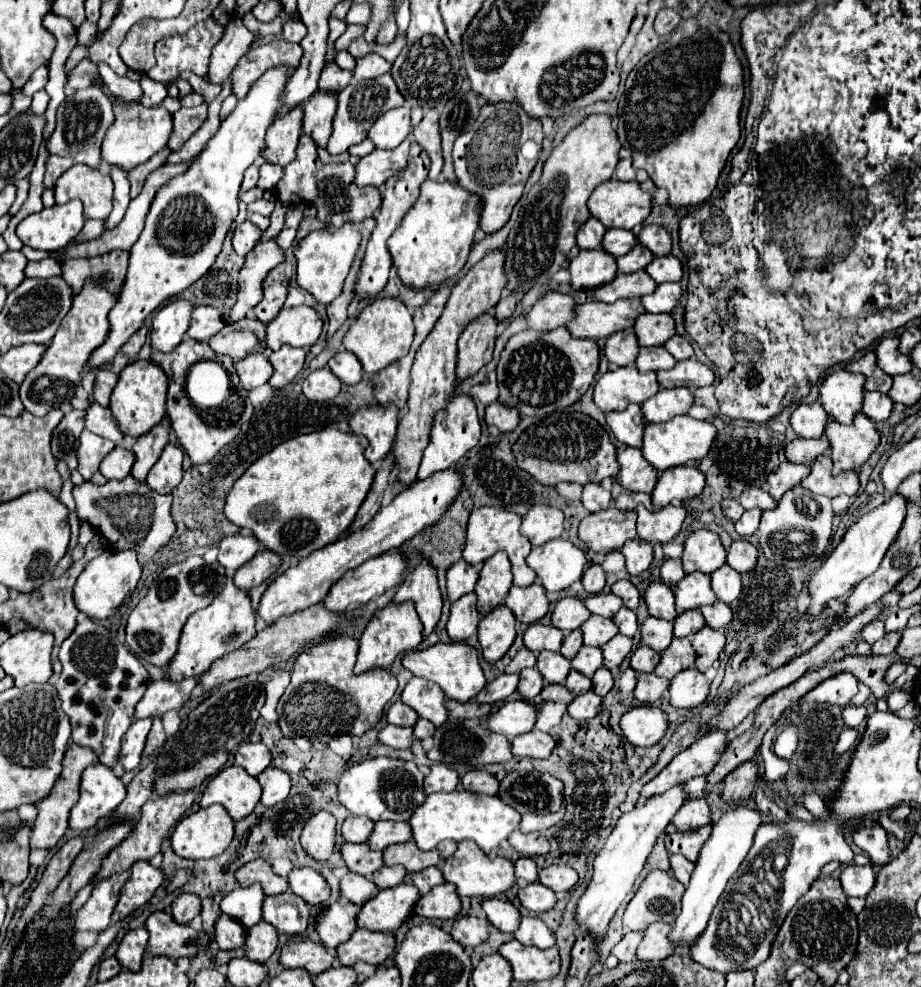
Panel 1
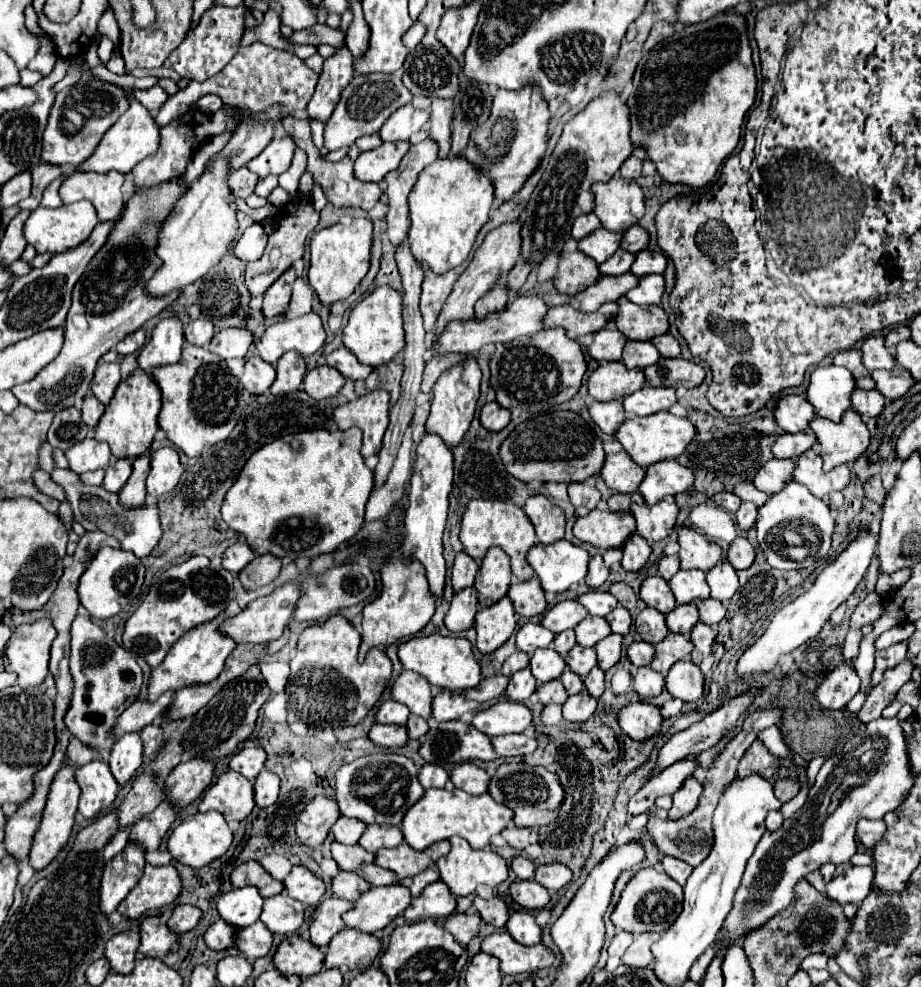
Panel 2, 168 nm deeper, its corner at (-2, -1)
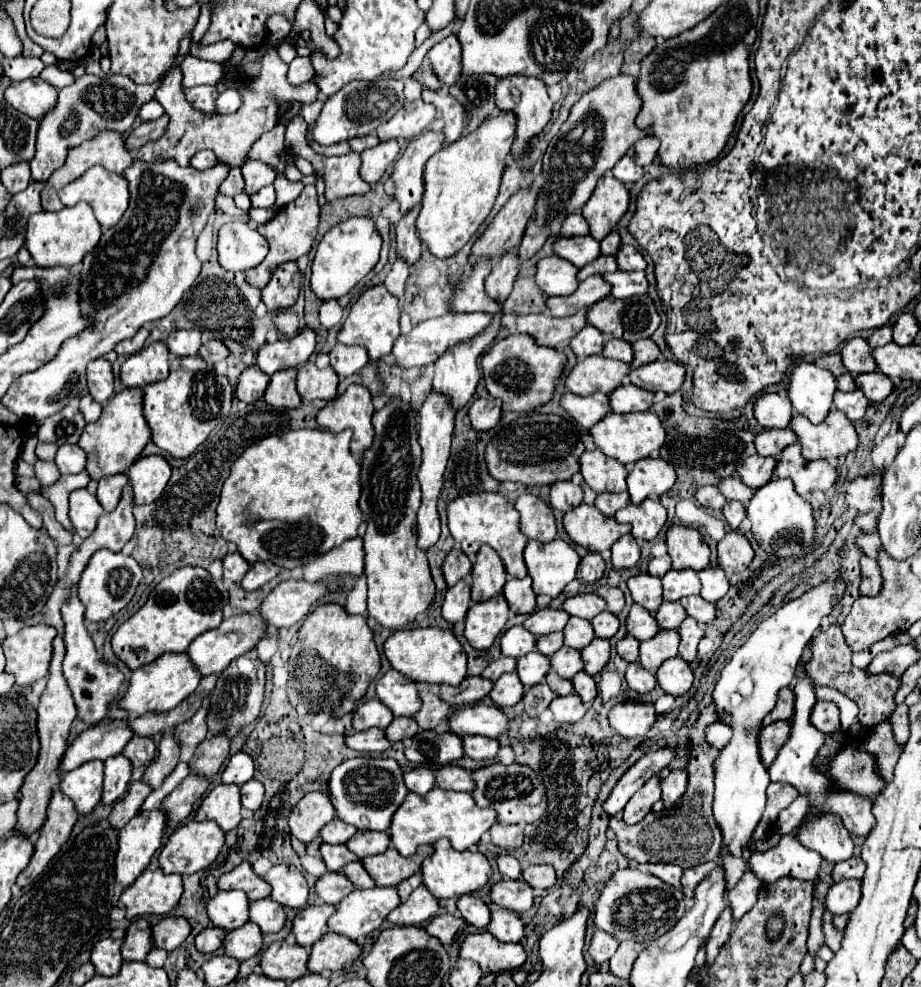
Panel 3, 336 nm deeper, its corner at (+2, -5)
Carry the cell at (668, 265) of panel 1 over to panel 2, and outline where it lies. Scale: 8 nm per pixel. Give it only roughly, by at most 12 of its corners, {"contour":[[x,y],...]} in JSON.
{"contour":[[651,249],[637,253],[631,271],[637,277],[663,275],[667,259]]}

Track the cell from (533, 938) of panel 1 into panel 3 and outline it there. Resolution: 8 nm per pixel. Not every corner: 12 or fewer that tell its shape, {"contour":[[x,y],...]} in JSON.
{"contour":[[507,909],[491,913],[487,931],[505,943],[525,935],[519,915]]}

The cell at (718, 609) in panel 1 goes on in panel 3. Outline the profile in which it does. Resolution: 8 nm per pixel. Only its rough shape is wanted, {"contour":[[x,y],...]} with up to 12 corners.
{"contour":[[699,595],[683,597],[687,615],[707,625],[715,619],[715,605]]}

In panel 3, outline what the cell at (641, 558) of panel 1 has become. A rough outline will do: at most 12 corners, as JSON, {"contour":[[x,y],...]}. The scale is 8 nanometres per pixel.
{"contour":[[629,533],[613,543],[615,569],[629,569],[641,555]]}

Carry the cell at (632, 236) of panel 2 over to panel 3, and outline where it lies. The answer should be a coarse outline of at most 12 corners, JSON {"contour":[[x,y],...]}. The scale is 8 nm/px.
{"contour":[[613,229],[601,239],[601,253],[615,255],[619,249],[619,233]]}

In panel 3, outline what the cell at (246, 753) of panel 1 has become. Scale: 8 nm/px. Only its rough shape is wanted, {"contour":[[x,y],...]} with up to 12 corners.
{"contour":[[245,751],[229,759],[223,783],[243,785],[253,777],[253,759]]}

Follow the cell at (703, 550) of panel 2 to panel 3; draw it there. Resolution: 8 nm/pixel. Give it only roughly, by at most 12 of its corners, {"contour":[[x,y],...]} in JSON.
{"contour":[[693,527],[667,529],[673,569],[701,571],[709,545]]}

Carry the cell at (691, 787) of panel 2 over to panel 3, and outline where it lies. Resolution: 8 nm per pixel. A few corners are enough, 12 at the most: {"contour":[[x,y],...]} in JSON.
{"contour":[[685,769],[661,779],[661,799],[671,807],[687,789]]}

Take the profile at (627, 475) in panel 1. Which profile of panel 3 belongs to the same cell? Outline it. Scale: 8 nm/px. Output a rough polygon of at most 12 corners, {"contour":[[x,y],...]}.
{"contour":[[585,451],[581,475],[595,493],[625,491],[627,467]]}

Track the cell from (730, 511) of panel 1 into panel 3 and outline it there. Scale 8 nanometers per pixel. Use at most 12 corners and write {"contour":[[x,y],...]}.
{"contour":[[711,485],[697,489],[695,499],[709,509],[721,509],[727,499]]}

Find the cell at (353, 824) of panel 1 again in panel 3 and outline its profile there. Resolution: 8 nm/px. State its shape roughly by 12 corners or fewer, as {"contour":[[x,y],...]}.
{"contour":[[341,819],[321,829],[325,843],[347,843],[357,829]]}

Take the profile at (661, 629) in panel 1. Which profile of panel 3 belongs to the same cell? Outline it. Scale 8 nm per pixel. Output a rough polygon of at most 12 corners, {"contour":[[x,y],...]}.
{"contour":[[631,605],[625,627],[637,641],[651,639],[659,631],[647,609]]}

